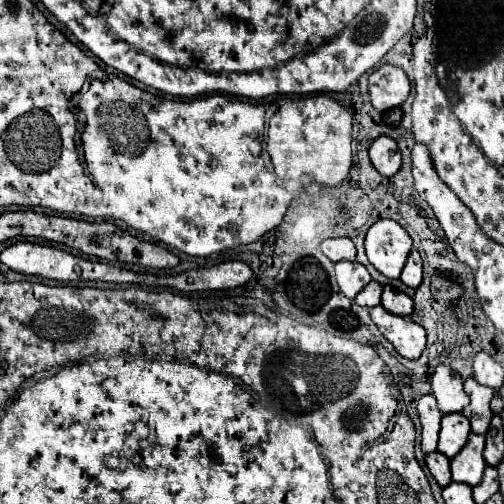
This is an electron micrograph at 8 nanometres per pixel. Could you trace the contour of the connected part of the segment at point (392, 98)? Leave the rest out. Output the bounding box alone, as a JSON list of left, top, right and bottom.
[370,65,410,111]

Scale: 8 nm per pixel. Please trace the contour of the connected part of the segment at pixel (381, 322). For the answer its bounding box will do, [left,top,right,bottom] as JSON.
[370,305,426,359]

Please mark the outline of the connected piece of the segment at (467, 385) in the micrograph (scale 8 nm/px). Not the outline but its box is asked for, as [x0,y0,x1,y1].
[462,377,494,435]

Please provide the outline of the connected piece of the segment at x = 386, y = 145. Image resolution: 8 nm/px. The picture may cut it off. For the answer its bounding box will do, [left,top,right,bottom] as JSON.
[370,135,402,177]

